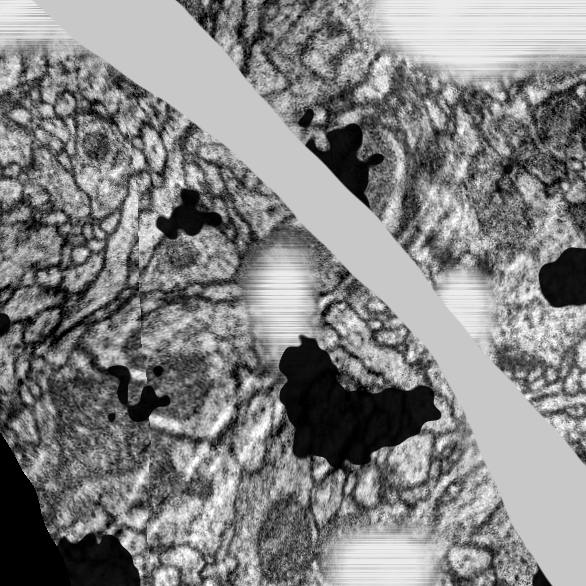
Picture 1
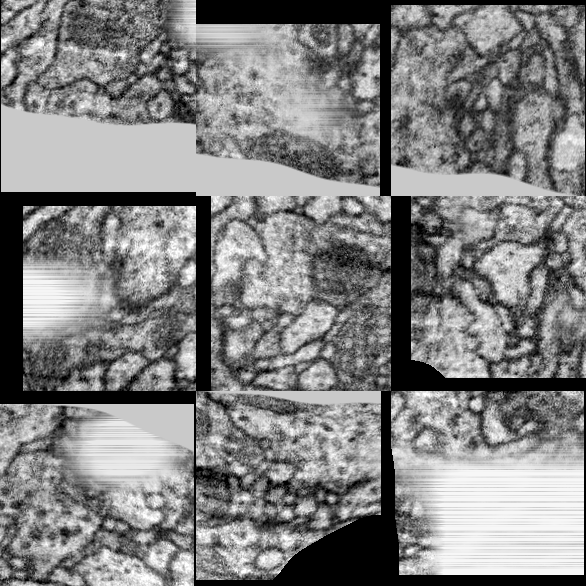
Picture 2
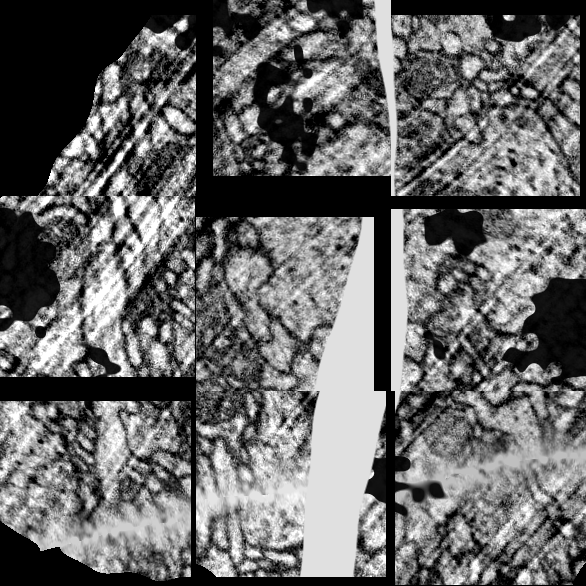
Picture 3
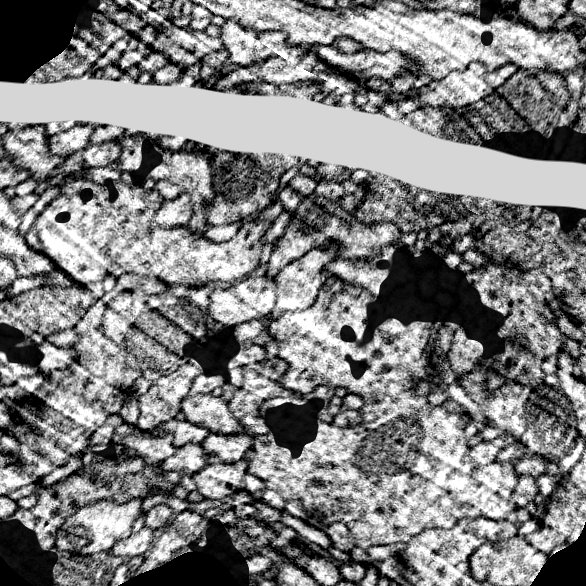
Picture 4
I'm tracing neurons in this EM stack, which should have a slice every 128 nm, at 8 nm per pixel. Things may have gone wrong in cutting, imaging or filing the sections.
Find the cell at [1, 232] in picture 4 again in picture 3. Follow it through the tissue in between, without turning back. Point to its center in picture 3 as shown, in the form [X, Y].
[378, 531]

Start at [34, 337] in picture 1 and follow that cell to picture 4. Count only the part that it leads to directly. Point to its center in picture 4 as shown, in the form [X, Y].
[103, 154]

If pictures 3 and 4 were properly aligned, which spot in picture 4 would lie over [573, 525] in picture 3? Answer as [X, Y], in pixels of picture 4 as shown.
[26, 496]

